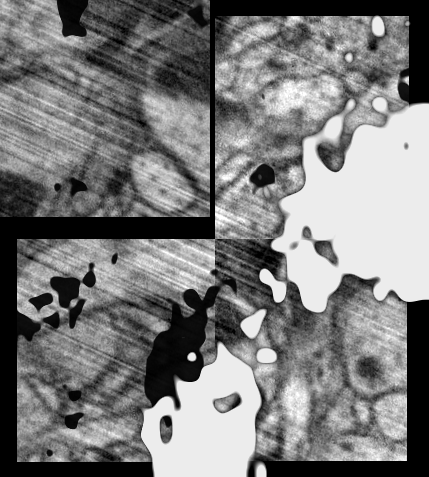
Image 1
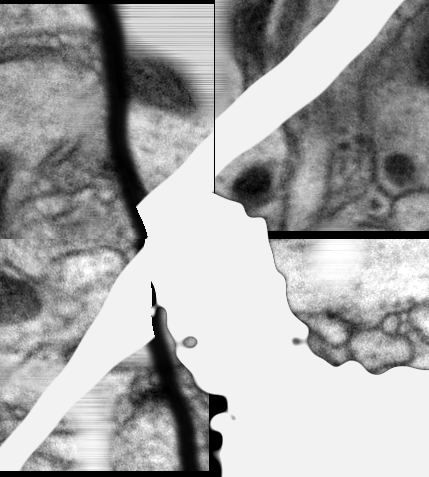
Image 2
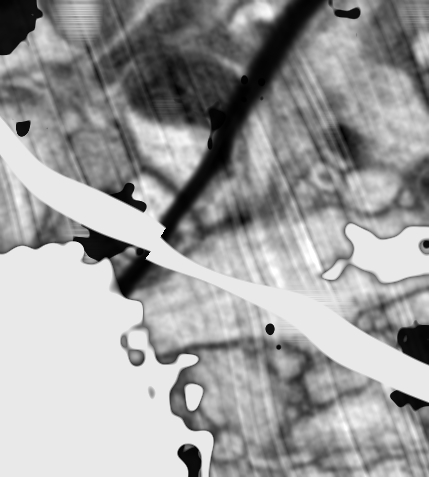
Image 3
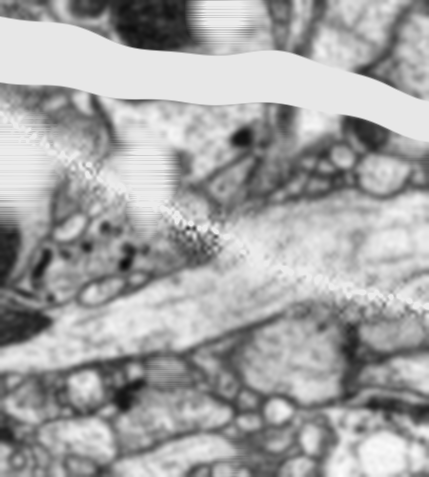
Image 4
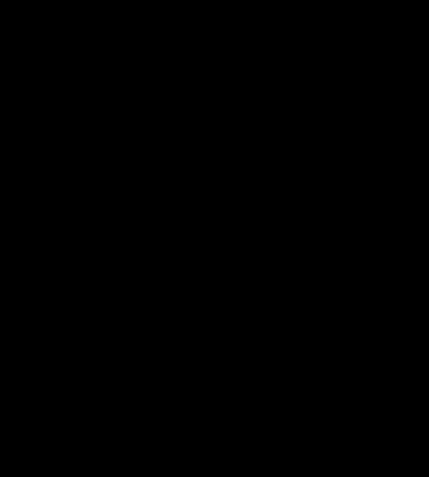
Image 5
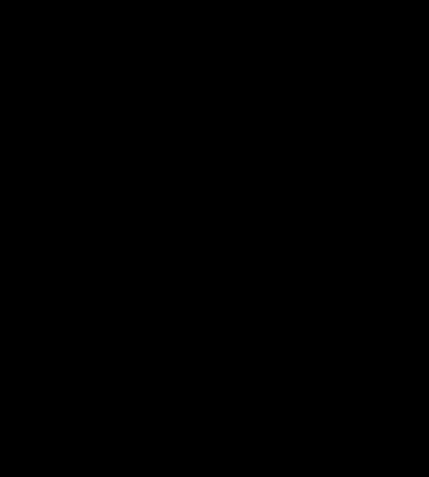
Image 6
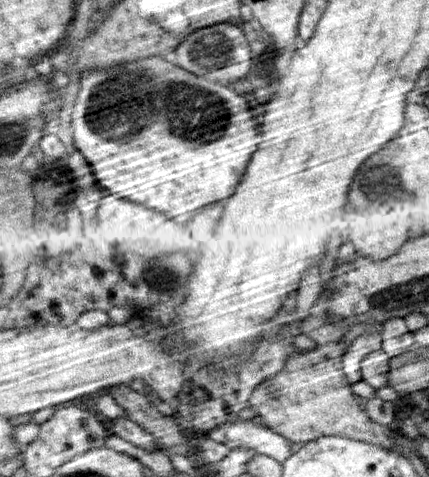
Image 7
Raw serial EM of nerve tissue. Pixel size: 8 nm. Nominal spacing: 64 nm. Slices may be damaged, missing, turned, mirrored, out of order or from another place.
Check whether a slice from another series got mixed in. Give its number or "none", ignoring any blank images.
none

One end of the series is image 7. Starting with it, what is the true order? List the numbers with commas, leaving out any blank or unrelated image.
7, 4, 3, 2, 1

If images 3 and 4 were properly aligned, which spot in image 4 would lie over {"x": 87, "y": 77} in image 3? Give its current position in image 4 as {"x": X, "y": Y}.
{"x": 82, "y": 0}

